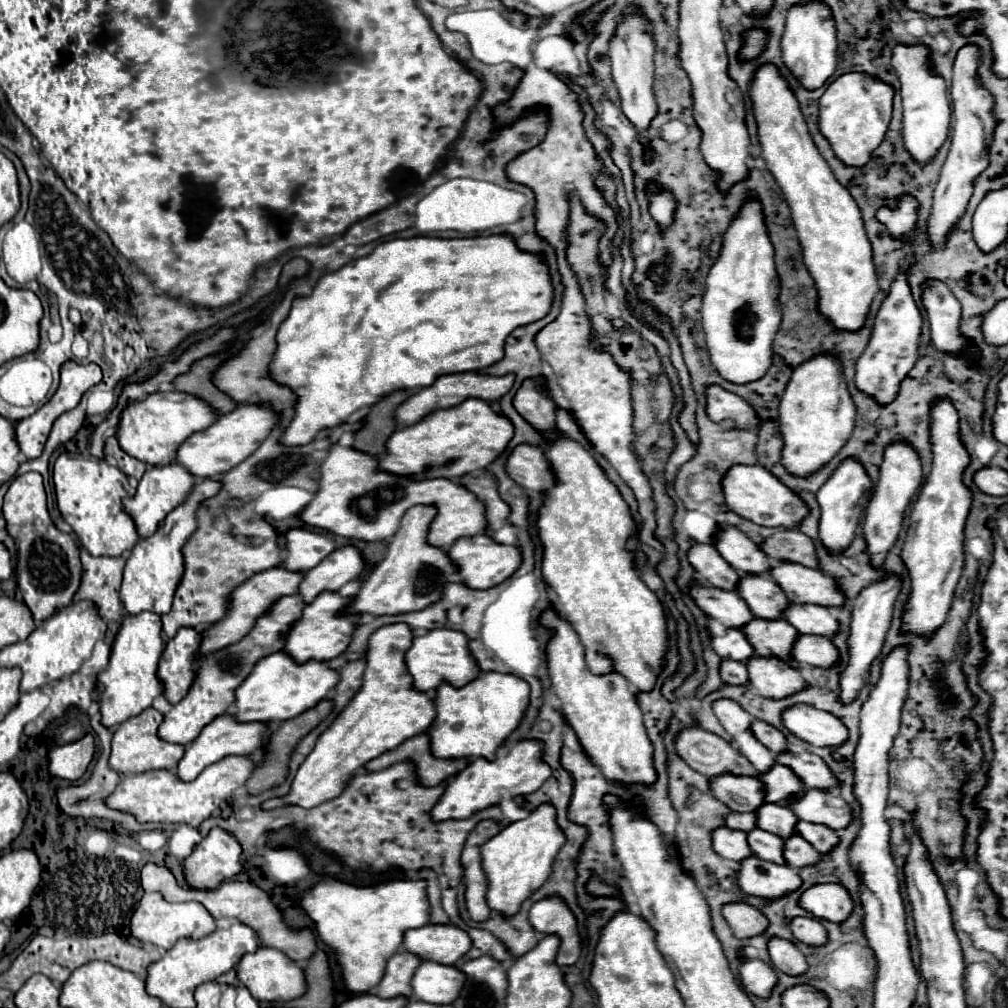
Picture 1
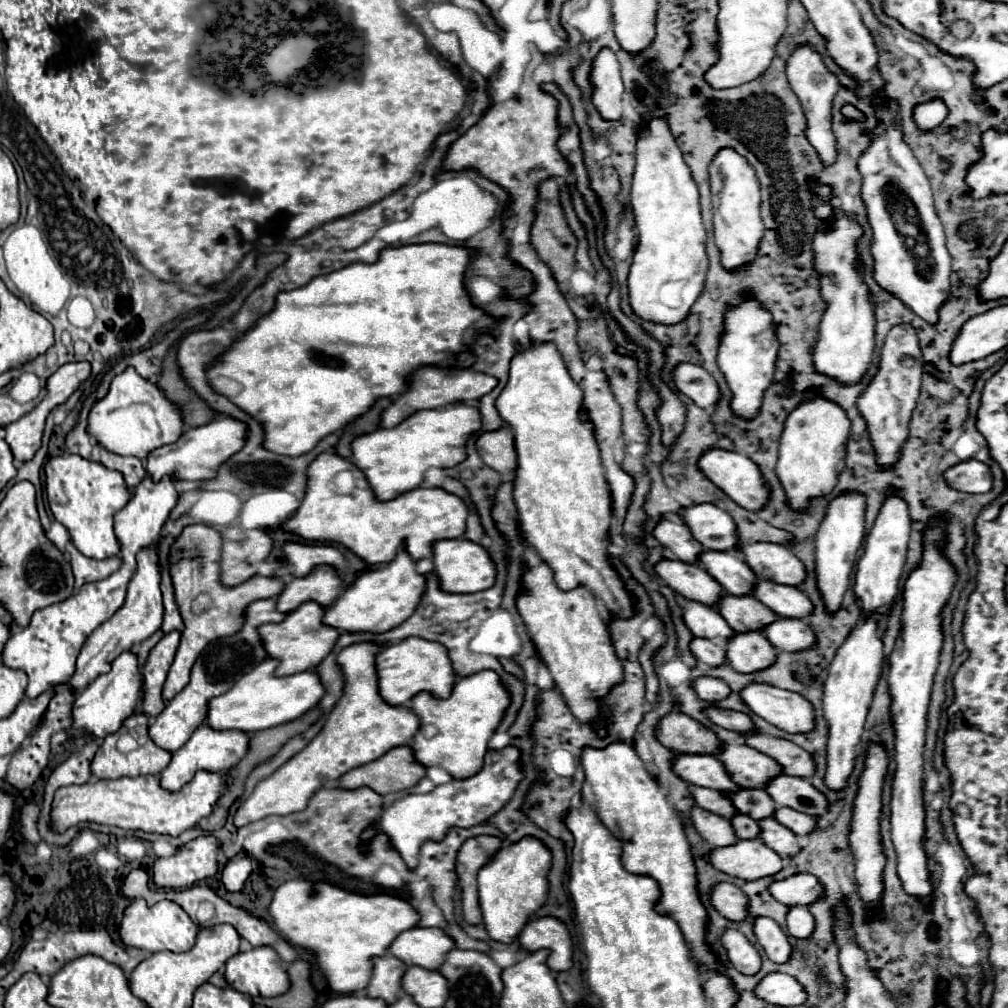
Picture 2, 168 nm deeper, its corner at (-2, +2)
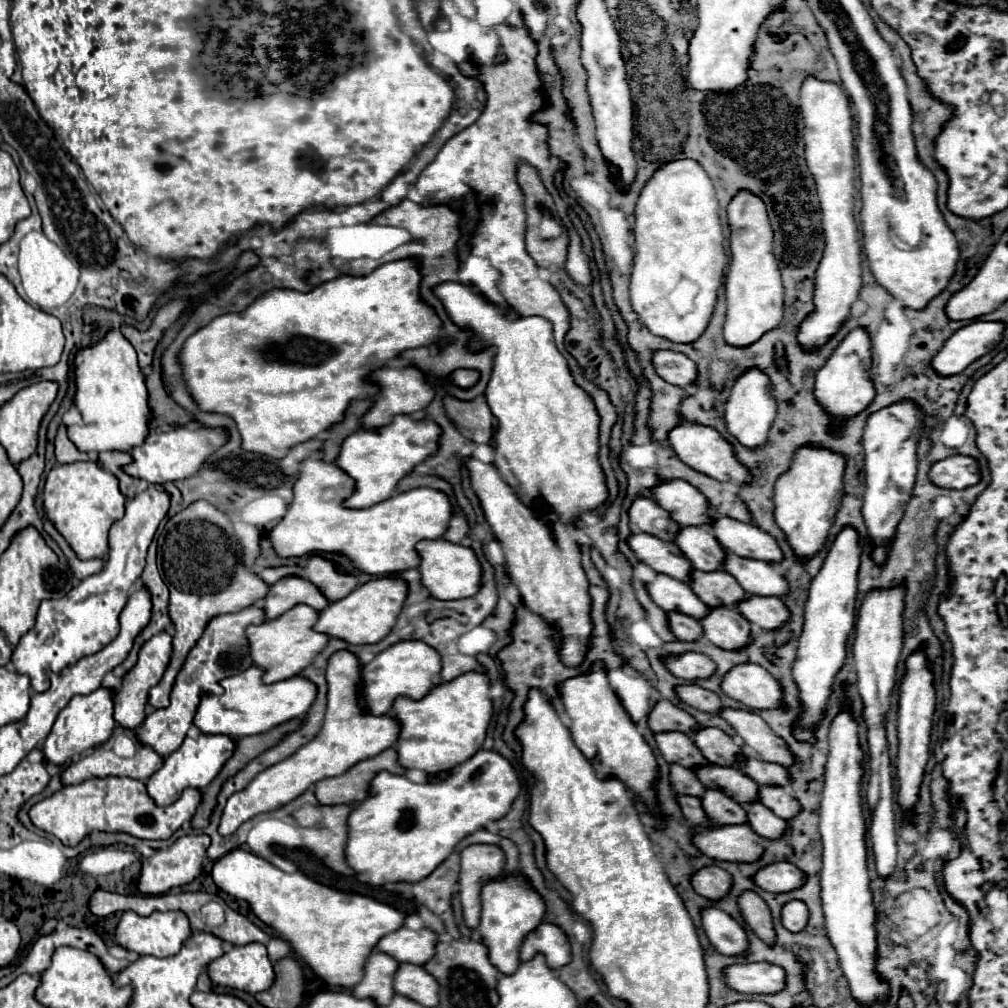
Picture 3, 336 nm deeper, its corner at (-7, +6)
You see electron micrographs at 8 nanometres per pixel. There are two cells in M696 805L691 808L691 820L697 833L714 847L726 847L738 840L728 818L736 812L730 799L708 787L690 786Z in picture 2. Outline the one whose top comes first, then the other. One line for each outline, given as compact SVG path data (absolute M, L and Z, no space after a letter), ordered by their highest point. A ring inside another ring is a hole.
M690 786L690 792L696 805L706 811L711 811L721 817L729 818L736 812L730 799L724 797L720 791L708 787Z
M695 805L691 808L691 820L694 829L712 848L726 847L727 844L733 844L738 840L735 831L732 830L731 822L728 822L726 817Z

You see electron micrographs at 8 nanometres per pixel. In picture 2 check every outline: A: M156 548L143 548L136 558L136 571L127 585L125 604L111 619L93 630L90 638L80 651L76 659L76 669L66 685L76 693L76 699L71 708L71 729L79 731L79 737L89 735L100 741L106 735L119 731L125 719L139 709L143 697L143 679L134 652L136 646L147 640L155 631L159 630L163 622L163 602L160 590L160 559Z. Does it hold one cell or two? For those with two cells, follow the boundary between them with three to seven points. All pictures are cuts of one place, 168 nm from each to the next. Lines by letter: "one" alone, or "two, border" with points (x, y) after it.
A: two, border (133, 650), (127, 650), (116, 657), (107, 672), (101, 673), (76, 694)

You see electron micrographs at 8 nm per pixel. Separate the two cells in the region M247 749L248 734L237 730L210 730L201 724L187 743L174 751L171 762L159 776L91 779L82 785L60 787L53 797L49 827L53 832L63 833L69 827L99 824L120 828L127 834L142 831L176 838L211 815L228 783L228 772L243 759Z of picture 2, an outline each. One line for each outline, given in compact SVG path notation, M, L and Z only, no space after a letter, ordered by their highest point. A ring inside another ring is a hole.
M205 724L191 734L187 743L174 751L171 762L160 772L159 785L163 790L176 793L189 783L198 771L206 771L211 774L228 774L232 767L244 757L248 749L248 734L242 734L237 730L215 731L210 730Z
M198 771L180 791L170 793L159 785L156 775L120 777L120 779L91 779L82 785L62 786L55 792L51 805L50 829L63 833L69 827L99 824L114 826L125 833L142 831L178 837L183 831L198 826L200 819L209 817L228 783L228 774Z

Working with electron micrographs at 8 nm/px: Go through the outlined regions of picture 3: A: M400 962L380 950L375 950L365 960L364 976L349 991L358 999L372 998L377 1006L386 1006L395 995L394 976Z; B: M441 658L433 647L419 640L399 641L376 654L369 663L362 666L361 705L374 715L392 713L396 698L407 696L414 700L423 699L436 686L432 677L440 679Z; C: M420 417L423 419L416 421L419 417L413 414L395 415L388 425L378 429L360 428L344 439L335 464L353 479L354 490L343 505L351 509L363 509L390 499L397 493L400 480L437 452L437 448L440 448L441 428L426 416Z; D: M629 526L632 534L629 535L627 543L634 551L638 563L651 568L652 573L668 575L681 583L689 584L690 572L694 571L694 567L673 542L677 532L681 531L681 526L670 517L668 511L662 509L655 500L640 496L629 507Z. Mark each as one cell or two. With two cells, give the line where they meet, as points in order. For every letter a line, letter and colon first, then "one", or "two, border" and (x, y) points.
A: one
B: one
C: one
D: two, border (632, 534), (634, 532), (645, 532), (647, 534), (654, 534), (664, 540), (672, 541)

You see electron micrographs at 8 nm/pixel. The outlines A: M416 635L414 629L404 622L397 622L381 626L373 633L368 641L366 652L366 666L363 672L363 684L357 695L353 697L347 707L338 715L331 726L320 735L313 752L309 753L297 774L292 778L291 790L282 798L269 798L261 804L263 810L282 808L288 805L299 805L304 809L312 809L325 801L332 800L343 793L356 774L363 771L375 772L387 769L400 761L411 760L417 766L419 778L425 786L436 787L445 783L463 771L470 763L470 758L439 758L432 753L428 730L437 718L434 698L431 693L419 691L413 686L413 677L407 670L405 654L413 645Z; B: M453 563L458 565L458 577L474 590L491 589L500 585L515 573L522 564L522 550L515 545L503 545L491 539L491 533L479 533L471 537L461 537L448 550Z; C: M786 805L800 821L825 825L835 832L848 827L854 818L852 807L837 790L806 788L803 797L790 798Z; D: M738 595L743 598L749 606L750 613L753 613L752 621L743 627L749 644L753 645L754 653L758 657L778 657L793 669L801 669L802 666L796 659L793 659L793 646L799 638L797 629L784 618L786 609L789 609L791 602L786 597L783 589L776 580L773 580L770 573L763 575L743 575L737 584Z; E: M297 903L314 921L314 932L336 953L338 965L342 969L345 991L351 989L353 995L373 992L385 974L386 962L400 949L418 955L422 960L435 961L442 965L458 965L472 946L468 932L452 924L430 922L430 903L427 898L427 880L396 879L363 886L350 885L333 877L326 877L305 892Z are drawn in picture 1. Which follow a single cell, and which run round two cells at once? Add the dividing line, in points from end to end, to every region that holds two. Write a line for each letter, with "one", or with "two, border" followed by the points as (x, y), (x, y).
A: two, border (427, 732), (419, 732), (406, 738), (394, 748), (375, 756), (365, 768)
B: one
C: one
D: two, border (754, 618), (763, 617), (766, 620), (771, 620), (774, 617), (783, 618)
E: two, border (429, 922), (410, 928), (403, 935), (401, 948)

